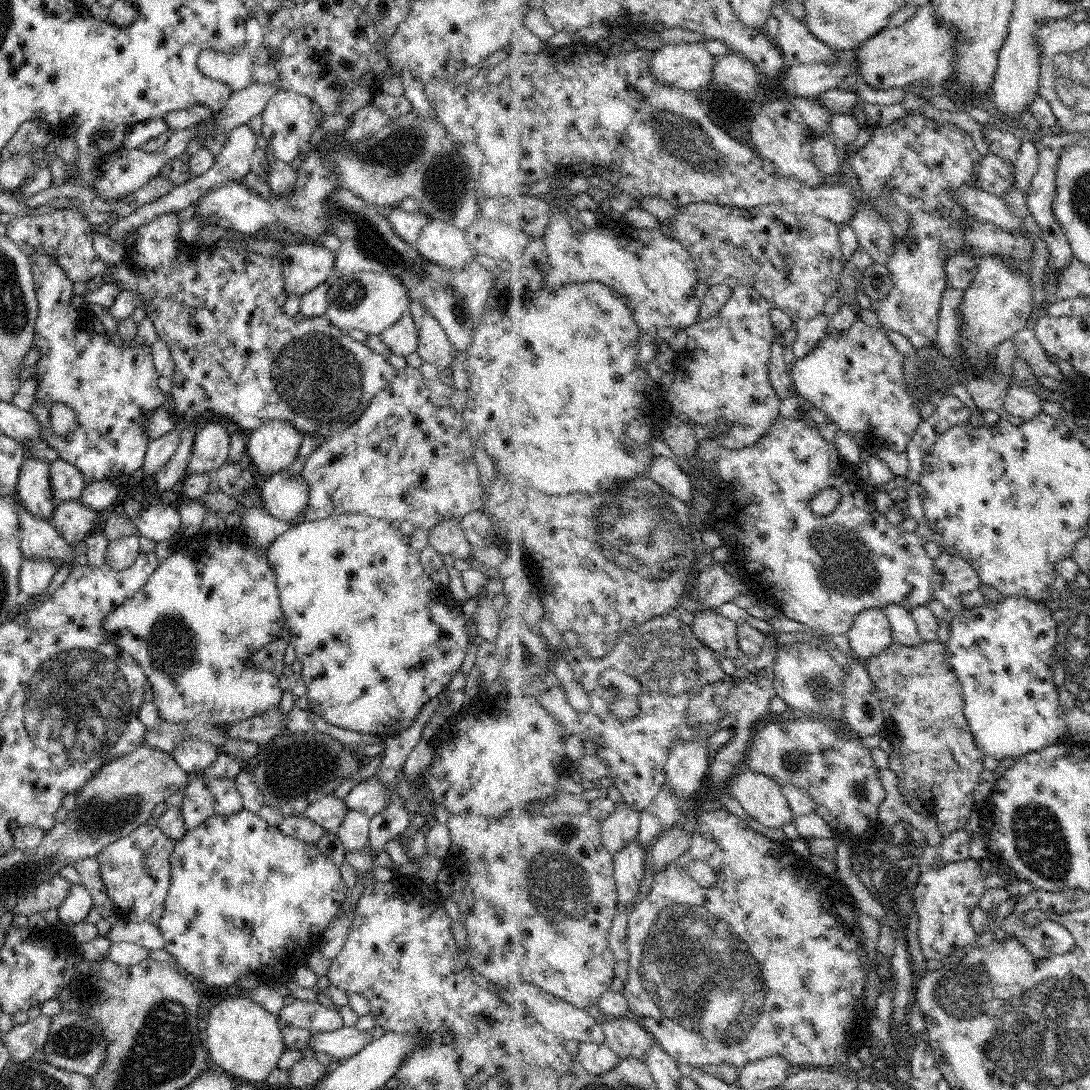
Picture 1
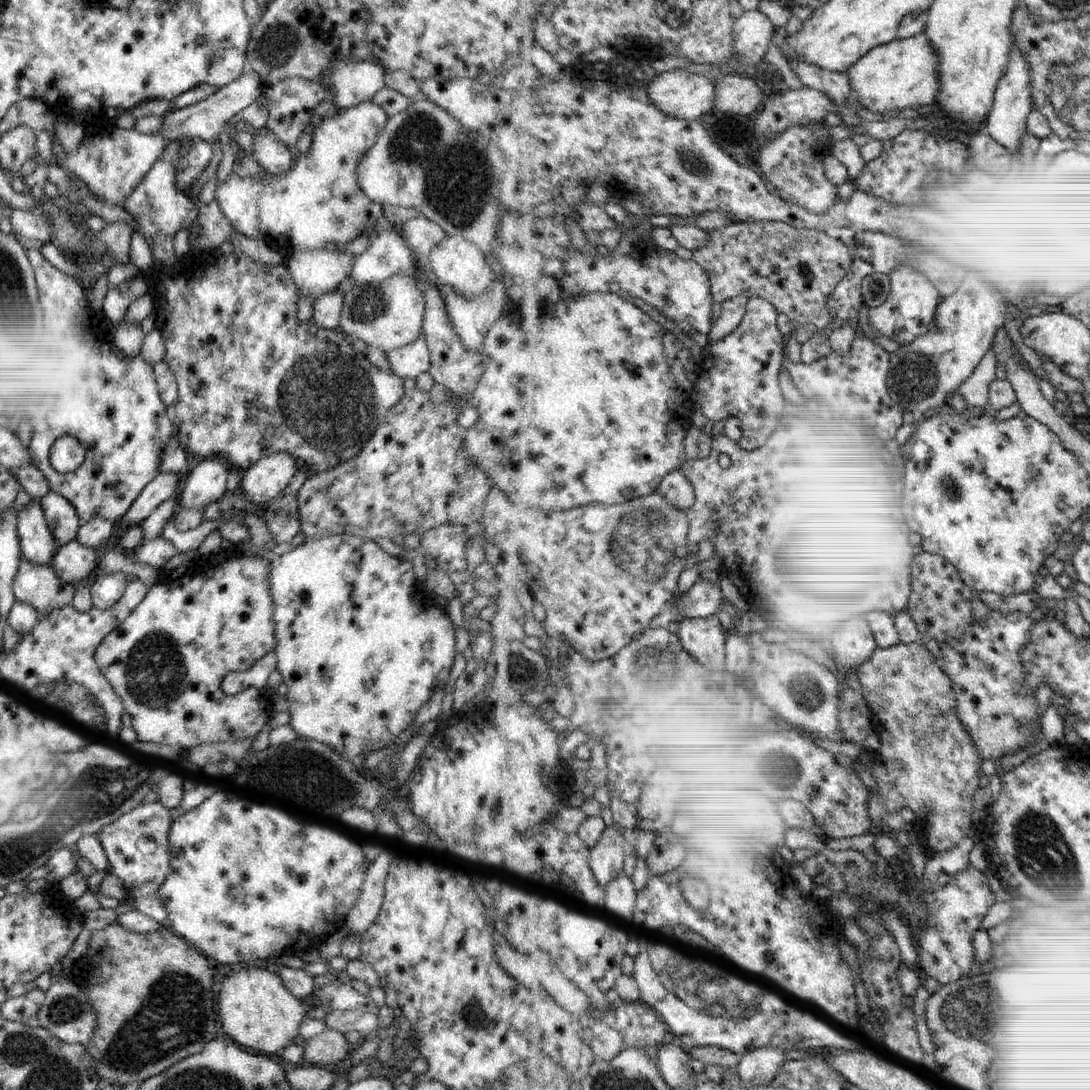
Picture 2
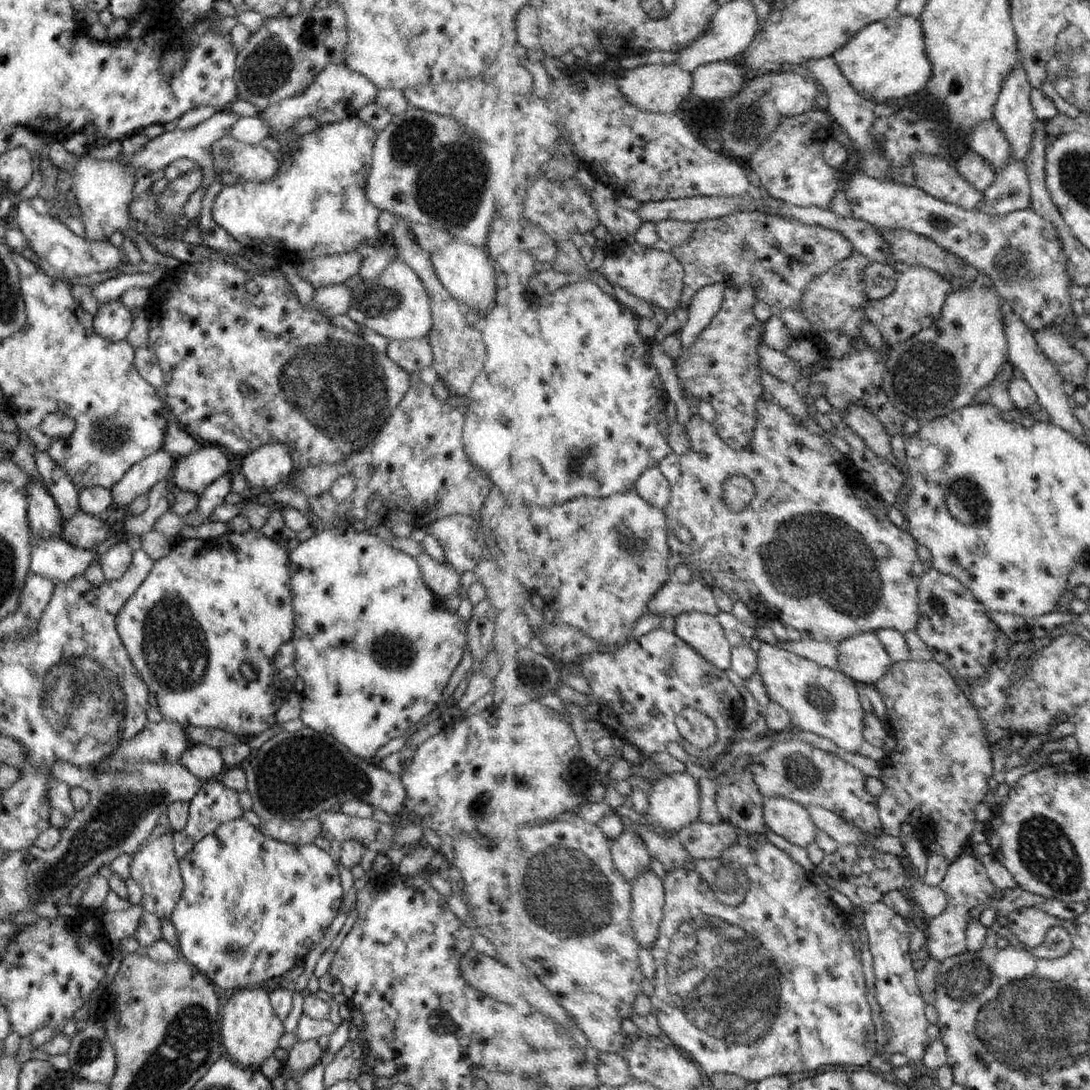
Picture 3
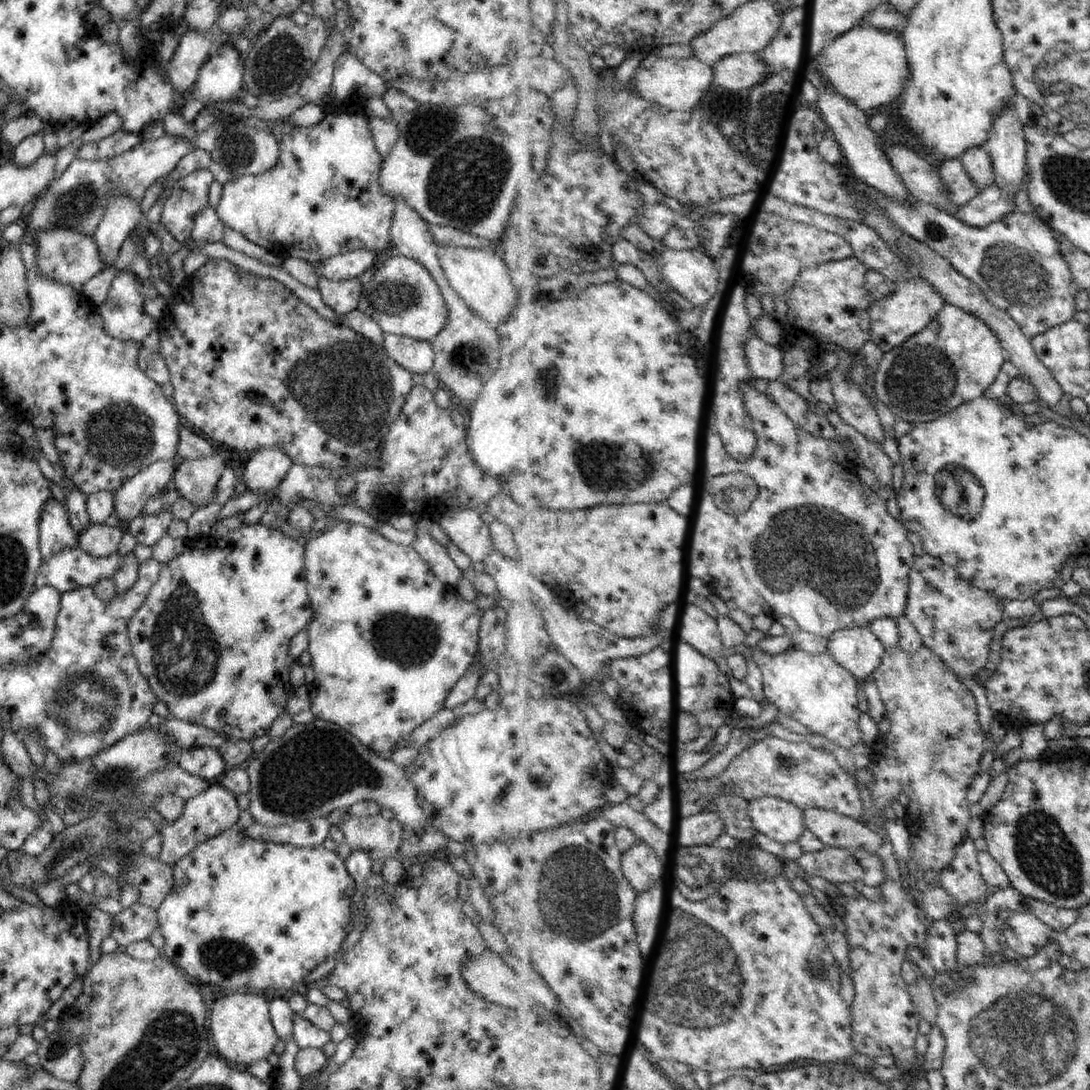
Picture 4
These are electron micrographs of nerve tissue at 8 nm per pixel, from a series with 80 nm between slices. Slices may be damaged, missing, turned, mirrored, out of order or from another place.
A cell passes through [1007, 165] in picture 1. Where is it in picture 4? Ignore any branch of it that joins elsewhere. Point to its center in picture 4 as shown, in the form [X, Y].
[963, 190]

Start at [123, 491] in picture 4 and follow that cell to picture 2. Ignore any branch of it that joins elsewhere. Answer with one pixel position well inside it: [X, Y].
[158, 490]

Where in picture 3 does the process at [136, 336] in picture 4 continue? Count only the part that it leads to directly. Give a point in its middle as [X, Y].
[112, 321]

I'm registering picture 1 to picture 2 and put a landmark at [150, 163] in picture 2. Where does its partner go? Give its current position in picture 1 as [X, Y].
[152, 177]

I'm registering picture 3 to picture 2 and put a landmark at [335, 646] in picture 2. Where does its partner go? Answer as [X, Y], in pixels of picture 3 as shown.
[346, 644]

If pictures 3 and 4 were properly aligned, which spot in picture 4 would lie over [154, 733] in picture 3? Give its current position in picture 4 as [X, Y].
[153, 736]

